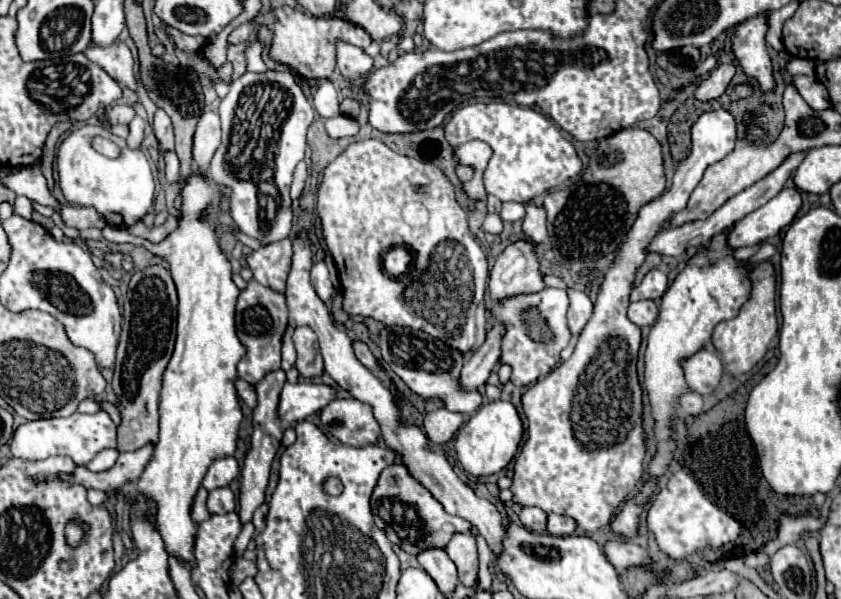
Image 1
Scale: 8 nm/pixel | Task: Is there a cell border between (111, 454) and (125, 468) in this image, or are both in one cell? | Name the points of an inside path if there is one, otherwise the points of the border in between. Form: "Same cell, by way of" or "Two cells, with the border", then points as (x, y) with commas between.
Two cells, with the border (86, 466), (90, 471), (93, 471), (94, 473), (103, 473), (104, 471), (109, 471), (116, 464), (116, 461), (119, 457), (119, 452)

